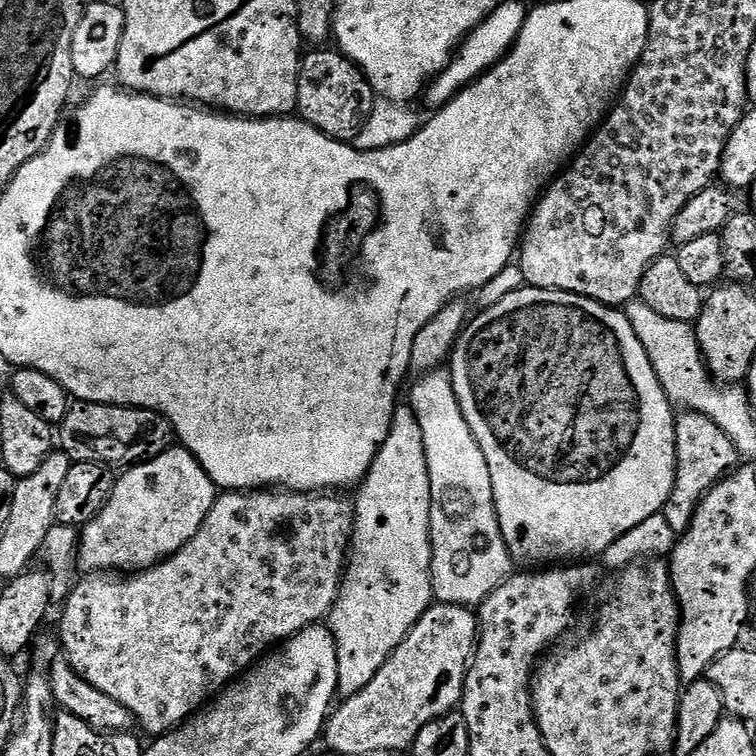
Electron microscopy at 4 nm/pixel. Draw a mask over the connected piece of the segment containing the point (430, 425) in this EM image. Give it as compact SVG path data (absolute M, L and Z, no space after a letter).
M437 370L423 375L412 388L410 407L418 418L418 426L422 426L422 442L426 442L426 466L430 470L430 494L432 495L432 509L430 510L430 530L432 531L432 594L441 604L460 604L464 608L475 609L493 590L507 580L514 565L506 542L502 538L502 530L498 522L498 514L494 506L494 490L490 482L490 466L486 466L486 454L482 454L482 446L474 438L466 418L462 414L462 406L458 406L458 398L454 394L451 375L444 370Z

